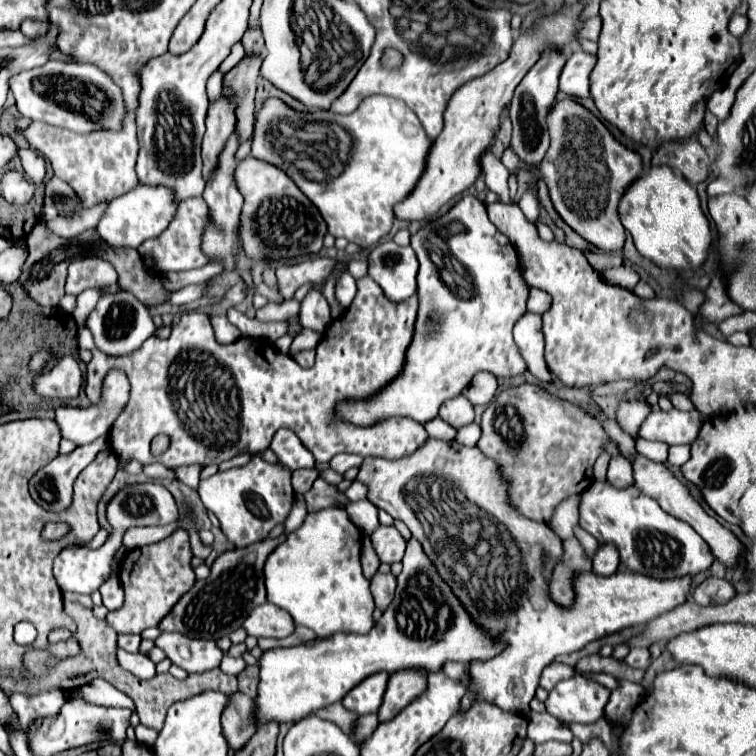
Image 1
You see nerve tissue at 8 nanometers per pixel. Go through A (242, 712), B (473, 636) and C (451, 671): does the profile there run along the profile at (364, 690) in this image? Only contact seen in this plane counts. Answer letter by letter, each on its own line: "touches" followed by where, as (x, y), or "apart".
A: apart
B: touches (362, 680)
C: apart

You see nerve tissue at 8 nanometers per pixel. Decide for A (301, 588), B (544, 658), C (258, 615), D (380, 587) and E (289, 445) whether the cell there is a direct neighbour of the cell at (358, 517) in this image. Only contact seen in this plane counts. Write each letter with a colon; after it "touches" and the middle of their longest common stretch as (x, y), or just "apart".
A: touches (353, 522)
B: touches (372, 502)
C: apart
D: apart
E: apart

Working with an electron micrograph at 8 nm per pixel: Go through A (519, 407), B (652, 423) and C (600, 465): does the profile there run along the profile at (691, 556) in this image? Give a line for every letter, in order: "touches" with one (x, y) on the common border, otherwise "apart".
A: touches (586, 488)
B: apart
C: touches (599, 480)

